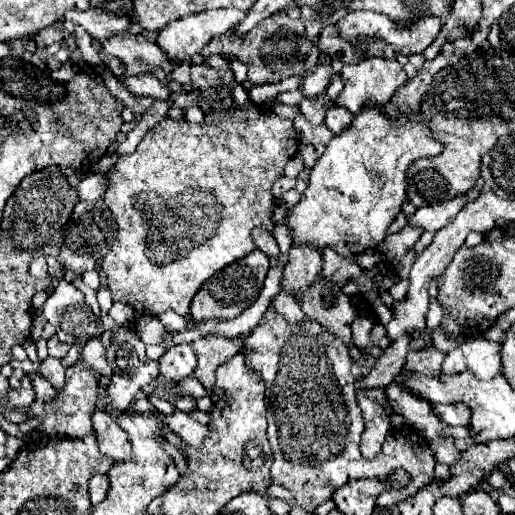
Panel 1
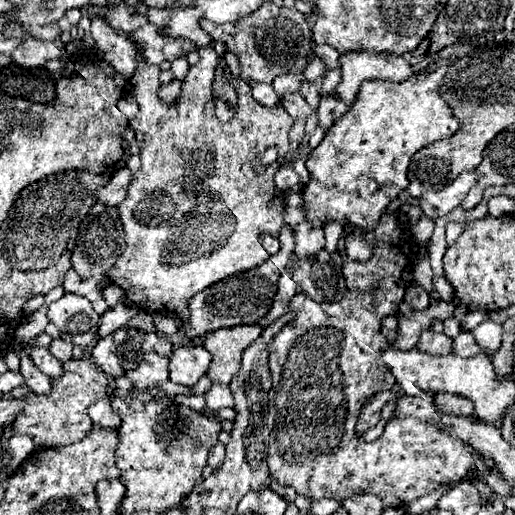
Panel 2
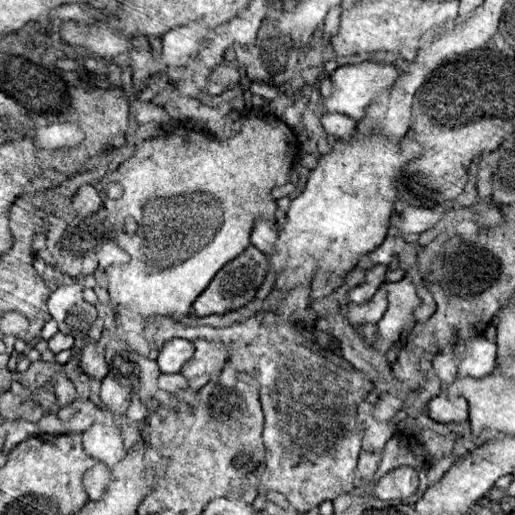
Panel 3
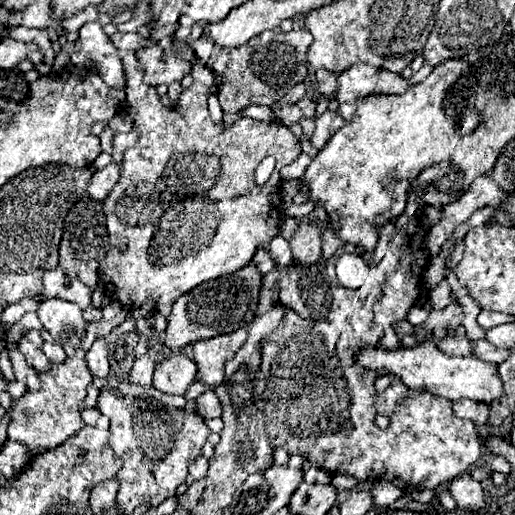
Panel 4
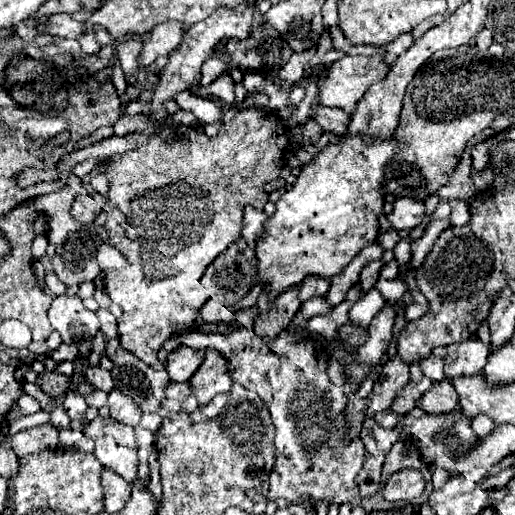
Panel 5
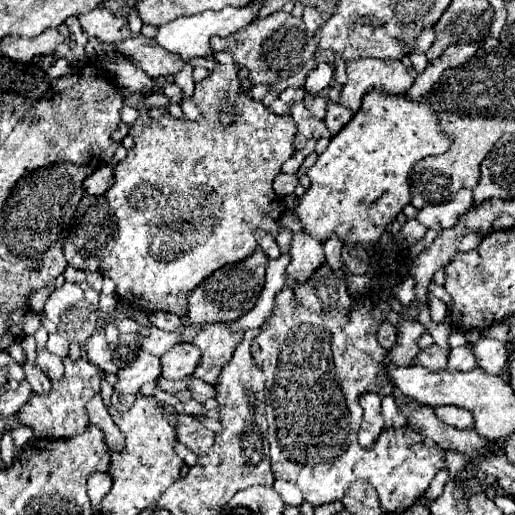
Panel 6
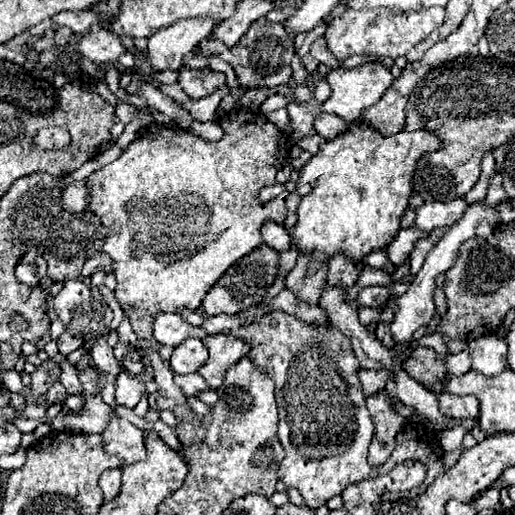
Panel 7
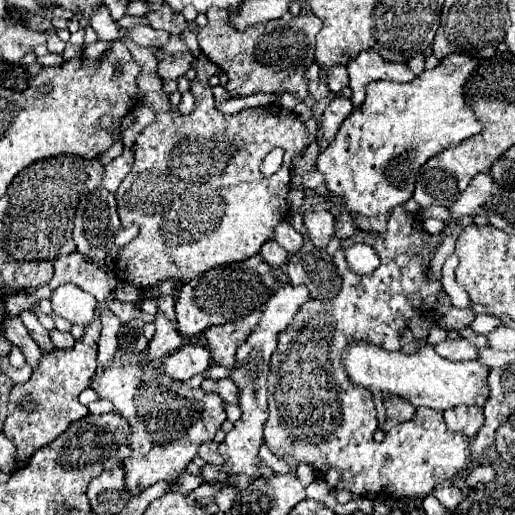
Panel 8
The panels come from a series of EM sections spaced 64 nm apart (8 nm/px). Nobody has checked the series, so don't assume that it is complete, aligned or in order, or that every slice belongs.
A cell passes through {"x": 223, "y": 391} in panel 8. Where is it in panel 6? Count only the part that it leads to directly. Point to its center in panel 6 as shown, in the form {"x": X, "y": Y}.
{"x": 200, "y": 392}

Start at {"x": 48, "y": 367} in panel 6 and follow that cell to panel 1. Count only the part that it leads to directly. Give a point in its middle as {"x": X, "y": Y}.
{"x": 54, "y": 373}

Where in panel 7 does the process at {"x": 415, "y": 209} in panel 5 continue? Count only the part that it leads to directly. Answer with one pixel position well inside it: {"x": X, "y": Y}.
{"x": 431, "y": 216}

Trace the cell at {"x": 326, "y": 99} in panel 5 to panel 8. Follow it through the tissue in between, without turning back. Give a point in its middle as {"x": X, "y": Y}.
{"x": 367, "y": 68}

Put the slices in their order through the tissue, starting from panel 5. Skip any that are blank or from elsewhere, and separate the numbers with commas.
5, 3, 7, 1, 6, 2, 4, 8

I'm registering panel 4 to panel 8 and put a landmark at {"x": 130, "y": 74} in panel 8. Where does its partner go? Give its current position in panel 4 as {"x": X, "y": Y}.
{"x": 122, "y": 82}

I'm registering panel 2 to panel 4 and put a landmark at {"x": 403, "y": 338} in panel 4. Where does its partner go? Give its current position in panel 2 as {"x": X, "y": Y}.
{"x": 396, "y": 335}

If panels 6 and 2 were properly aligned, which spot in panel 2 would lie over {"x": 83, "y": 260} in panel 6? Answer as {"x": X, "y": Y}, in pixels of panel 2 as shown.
{"x": 87, "y": 270}

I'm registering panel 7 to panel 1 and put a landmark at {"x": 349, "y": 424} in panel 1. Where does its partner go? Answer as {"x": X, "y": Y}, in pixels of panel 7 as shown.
{"x": 360, "y": 420}

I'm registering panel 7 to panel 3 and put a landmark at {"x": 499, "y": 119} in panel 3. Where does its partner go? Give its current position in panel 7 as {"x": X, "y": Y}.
{"x": 508, "y": 114}

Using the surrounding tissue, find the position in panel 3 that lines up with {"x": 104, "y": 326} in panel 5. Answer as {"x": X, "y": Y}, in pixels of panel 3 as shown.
{"x": 100, "y": 317}

